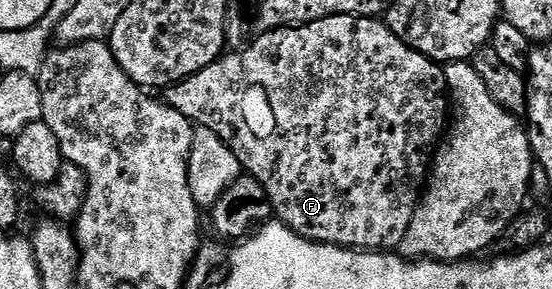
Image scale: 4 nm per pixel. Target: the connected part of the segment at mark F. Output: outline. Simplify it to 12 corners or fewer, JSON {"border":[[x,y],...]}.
{"border":[[376,16],[172,83],[298,236],[395,251],[450,118]]}

